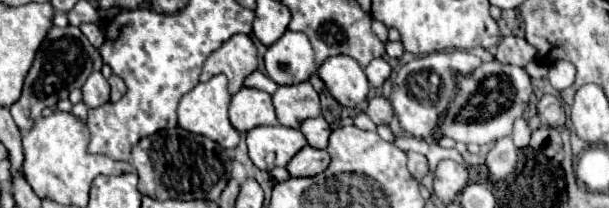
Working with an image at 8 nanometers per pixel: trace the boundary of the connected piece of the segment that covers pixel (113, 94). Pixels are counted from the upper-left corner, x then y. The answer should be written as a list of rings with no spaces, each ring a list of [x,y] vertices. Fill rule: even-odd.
[[[112,75],[112,77],[108,79],[108,83],[110,83],[110,103],[116,103],[116,101],[126,93],[126,85],[124,85],[124,81],[122,81],[120,77],[116,77],[116,75]]]

